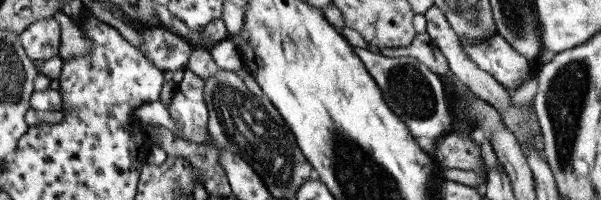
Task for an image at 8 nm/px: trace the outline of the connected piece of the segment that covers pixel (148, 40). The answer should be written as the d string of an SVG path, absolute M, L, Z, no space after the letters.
M161 25L148 26L147 30L140 32L140 36L142 48L139 50L153 62L153 66L163 72L187 69L188 60L196 46Z

